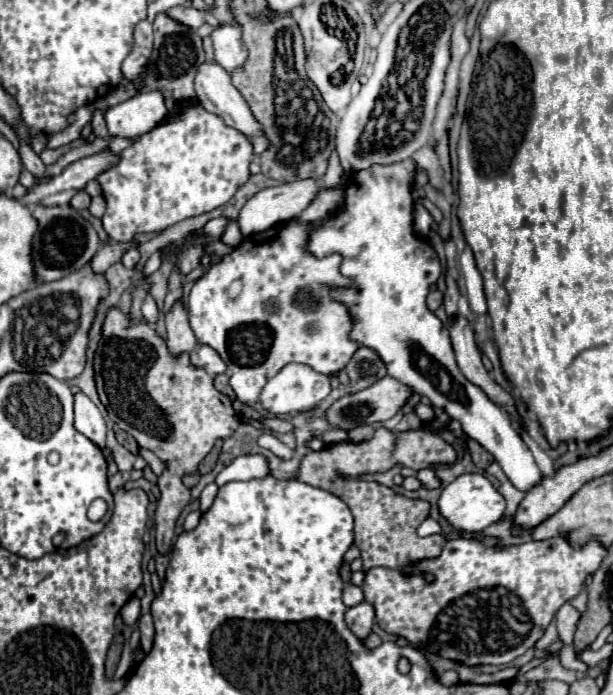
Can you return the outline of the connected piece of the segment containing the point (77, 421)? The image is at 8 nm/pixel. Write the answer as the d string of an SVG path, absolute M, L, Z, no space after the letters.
M74 395L74 427L94 441L100 449L106 445L106 423L98 407L84 395Z

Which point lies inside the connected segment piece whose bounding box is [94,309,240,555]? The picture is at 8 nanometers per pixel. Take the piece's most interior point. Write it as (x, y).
(168, 406)

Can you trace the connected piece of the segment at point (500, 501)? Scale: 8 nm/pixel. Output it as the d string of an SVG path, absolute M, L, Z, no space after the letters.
M472 473L472 475L460 475L450 485L442 487L442 495L438 499L438 509L440 509L440 515L454 529L478 533L478 531L490 527L492 523L496 523L502 517L502 513L506 509L506 501L484 475Z

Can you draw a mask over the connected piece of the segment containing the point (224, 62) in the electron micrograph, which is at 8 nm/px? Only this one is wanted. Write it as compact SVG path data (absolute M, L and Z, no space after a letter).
M218 25L212 33L214 49L216 49L216 63L224 67L228 73L242 67L246 63L248 51L242 41L242 29L236 25Z

